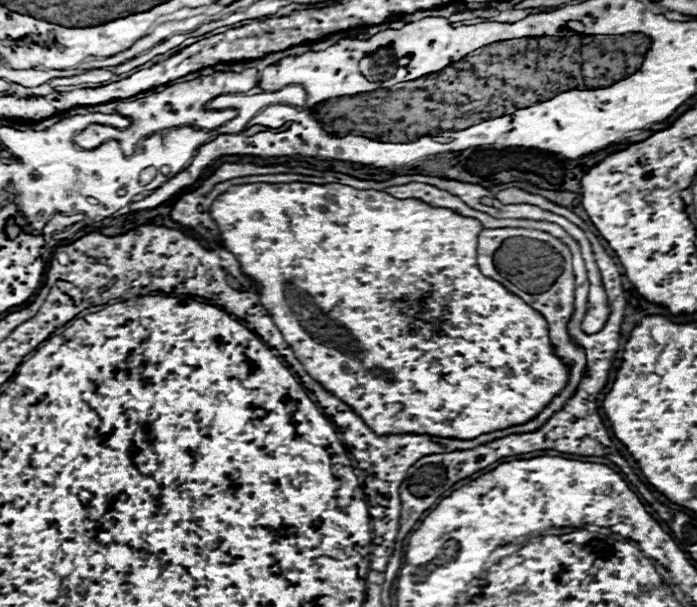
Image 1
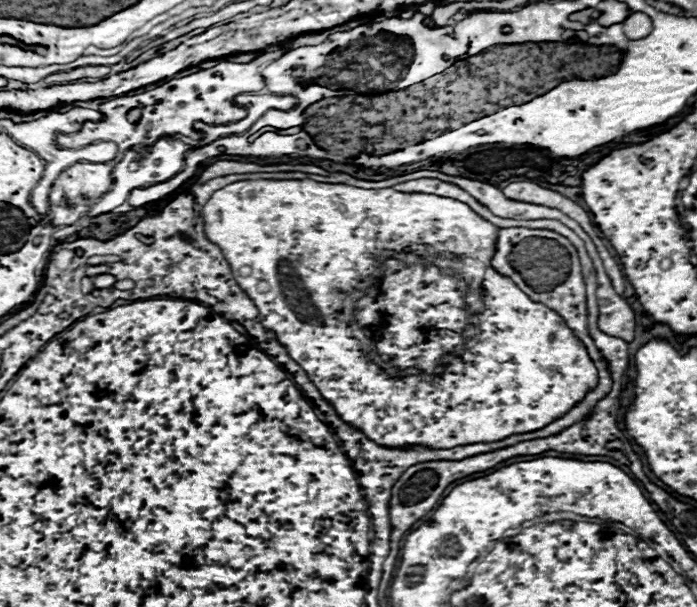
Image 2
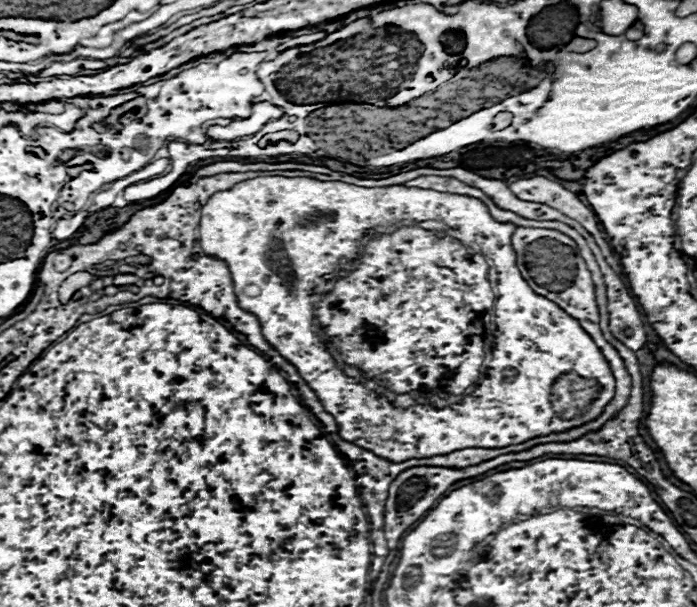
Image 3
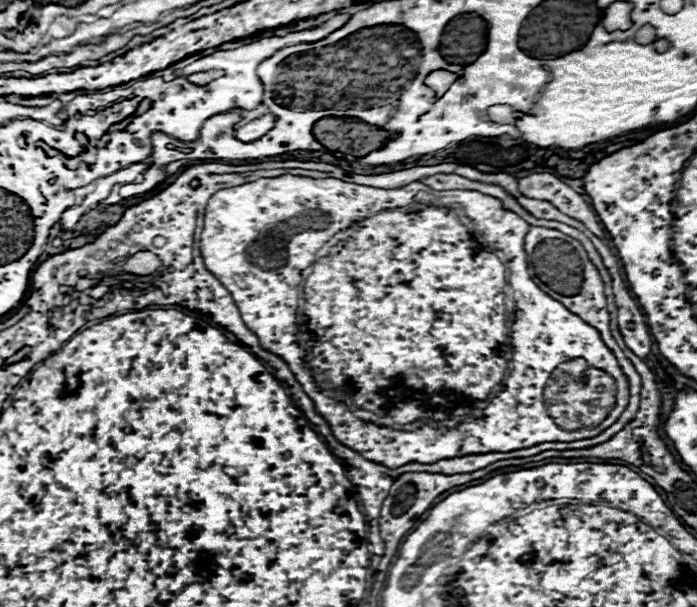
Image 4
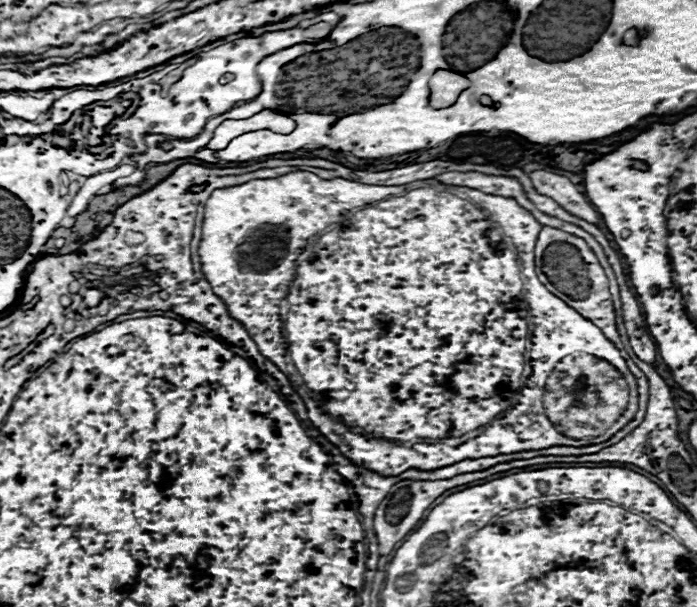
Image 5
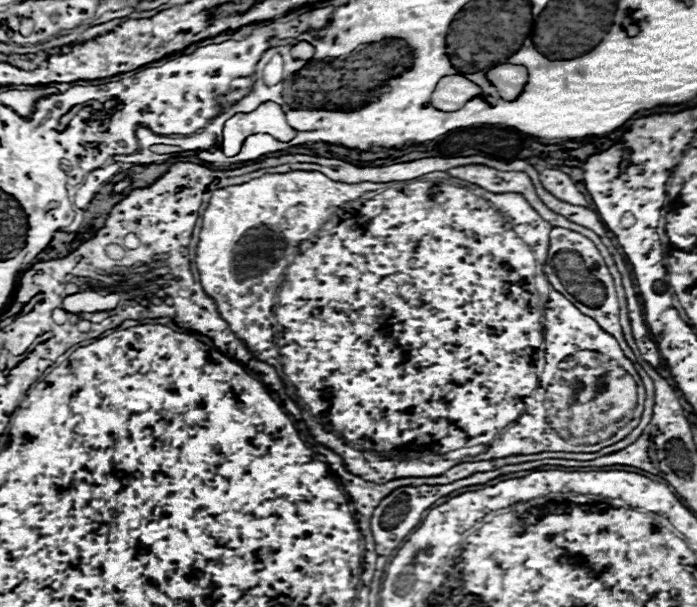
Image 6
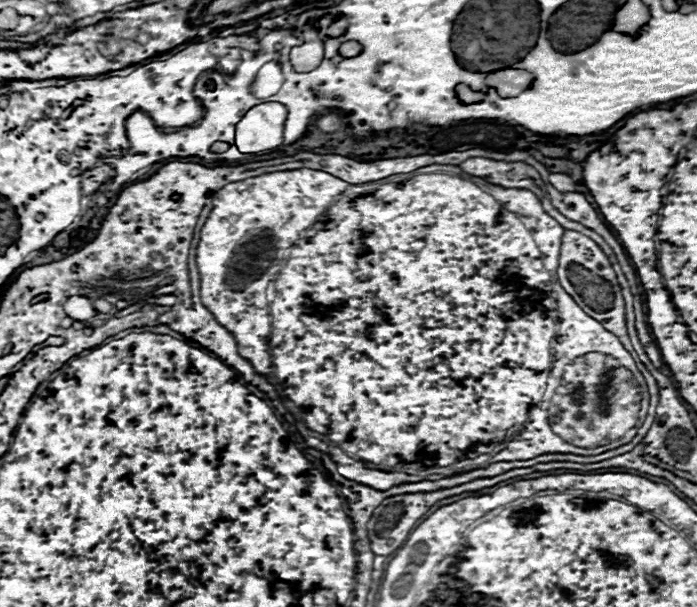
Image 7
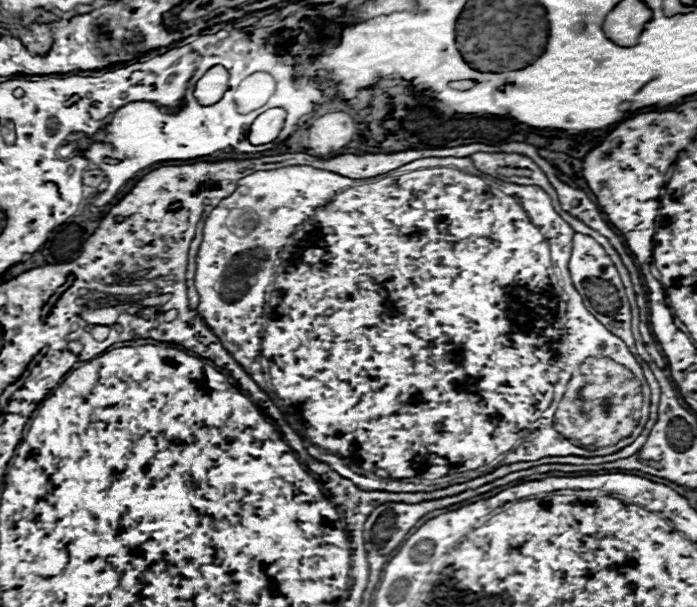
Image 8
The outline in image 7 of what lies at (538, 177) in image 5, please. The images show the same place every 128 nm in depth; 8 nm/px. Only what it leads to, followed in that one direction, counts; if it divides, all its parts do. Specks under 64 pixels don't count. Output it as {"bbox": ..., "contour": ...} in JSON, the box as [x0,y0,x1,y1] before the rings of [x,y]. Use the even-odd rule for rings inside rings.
{"bbox":[550,174,576,192],"contour":[[[550,174],[550,182],[560,190],[560,192],[572,192],[576,188],[576,182],[566,176],[566,174]]]}

